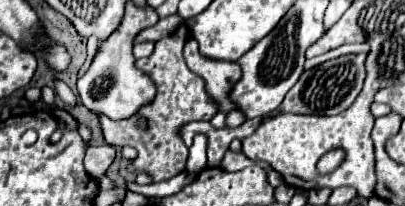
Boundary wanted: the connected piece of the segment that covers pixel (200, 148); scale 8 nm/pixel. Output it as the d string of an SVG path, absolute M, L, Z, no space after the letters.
M196 136L194 144L190 146L190 154L188 154L188 164L186 170L192 174L198 174L206 168L206 136Z

